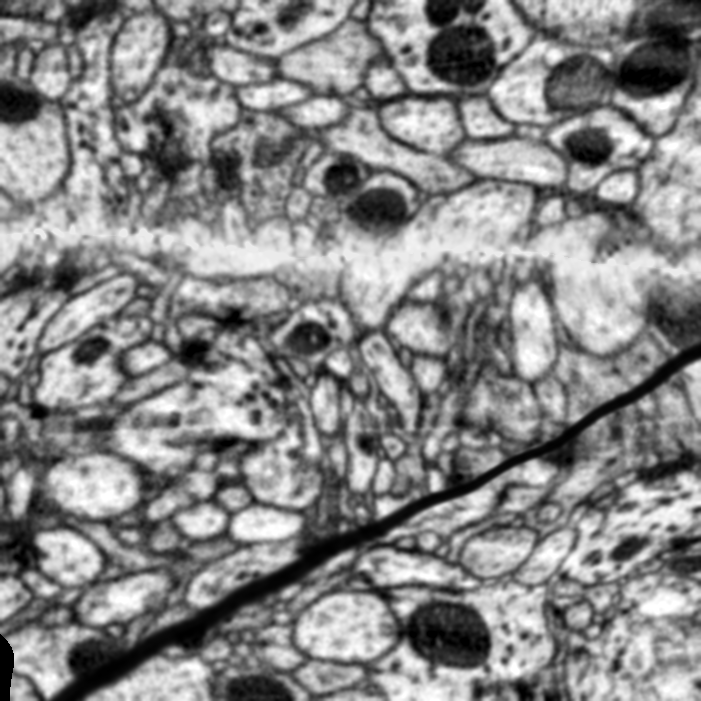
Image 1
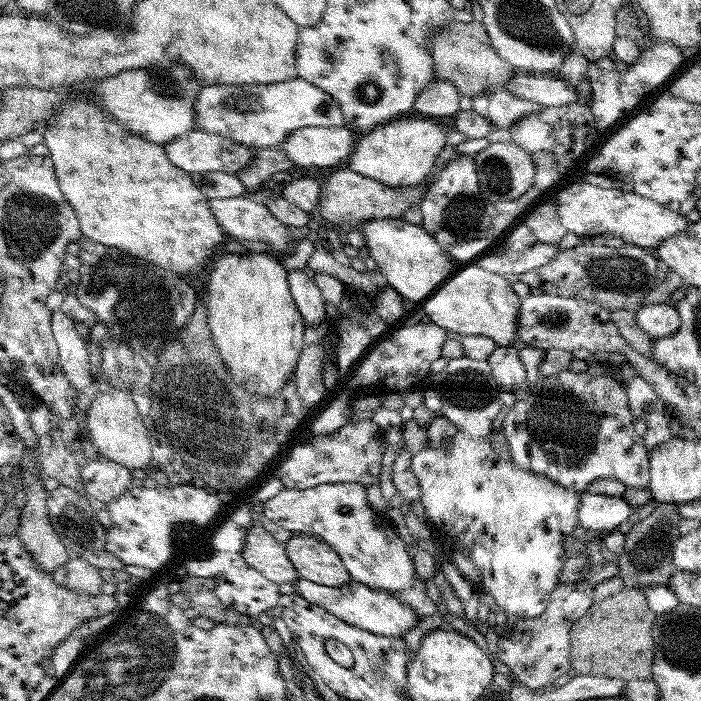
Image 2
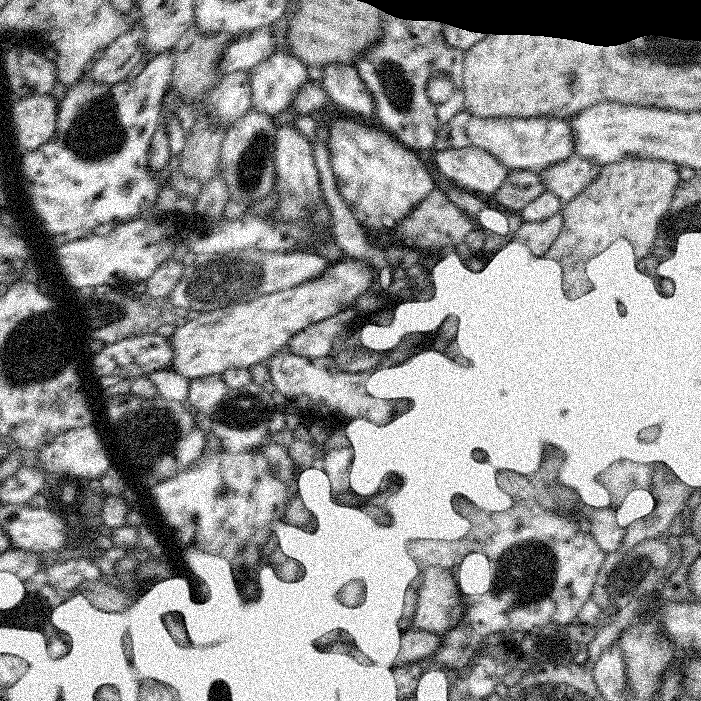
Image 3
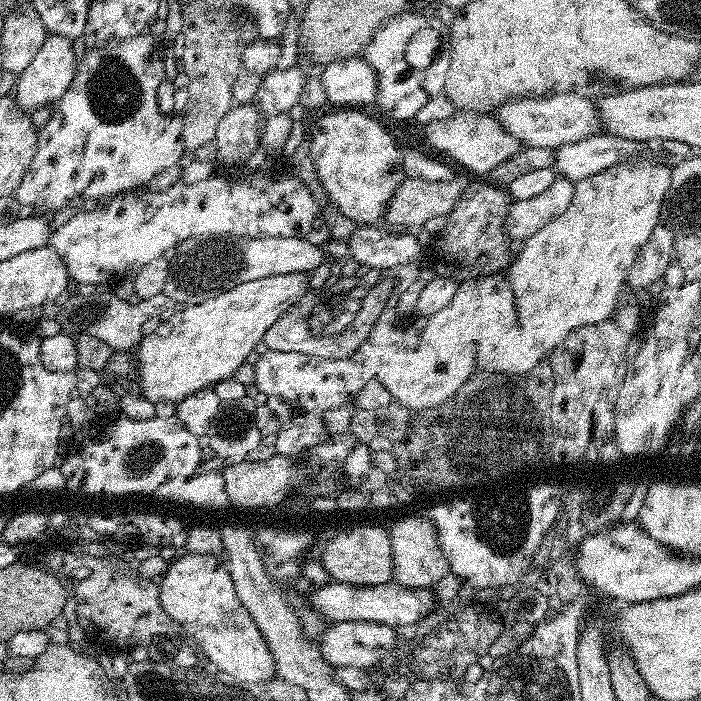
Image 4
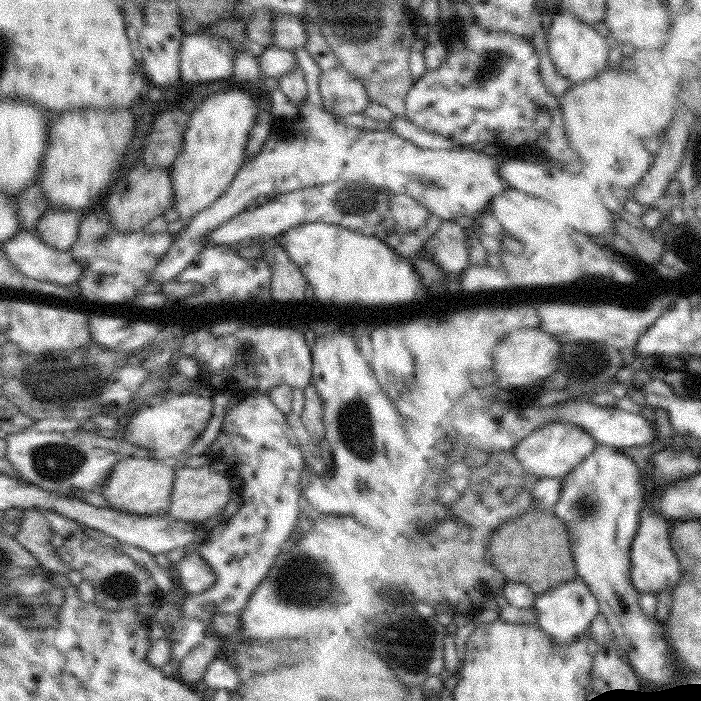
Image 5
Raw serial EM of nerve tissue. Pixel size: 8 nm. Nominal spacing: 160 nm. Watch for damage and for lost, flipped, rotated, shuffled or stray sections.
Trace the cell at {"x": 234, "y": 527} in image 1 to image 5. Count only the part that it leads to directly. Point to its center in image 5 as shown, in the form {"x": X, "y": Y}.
{"x": 373, "y": 459}

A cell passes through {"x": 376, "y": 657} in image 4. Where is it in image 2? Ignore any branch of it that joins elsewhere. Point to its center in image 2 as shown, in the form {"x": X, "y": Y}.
{"x": 380, "y": 682}

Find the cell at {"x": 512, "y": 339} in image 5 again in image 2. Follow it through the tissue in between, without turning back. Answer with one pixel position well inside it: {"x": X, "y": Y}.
{"x": 681, "y": 473}

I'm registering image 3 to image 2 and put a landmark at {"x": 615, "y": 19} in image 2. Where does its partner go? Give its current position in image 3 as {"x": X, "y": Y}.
{"x": 137, "y": 24}

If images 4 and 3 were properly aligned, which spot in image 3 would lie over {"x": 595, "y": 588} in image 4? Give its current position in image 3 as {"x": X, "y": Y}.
{"x": 624, "y": 637}

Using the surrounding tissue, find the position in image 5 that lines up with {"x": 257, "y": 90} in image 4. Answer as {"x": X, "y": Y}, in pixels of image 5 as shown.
{"x": 322, "y": 66}

